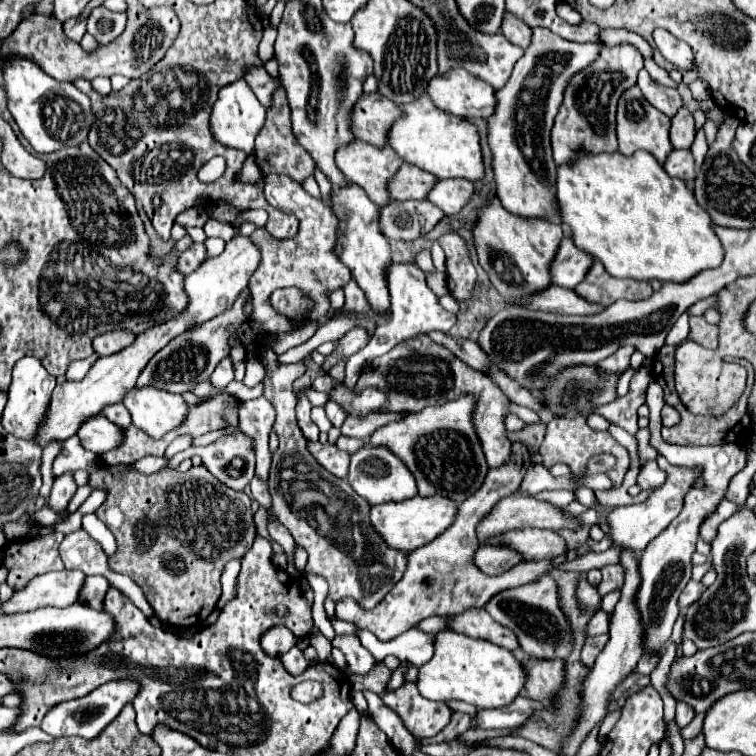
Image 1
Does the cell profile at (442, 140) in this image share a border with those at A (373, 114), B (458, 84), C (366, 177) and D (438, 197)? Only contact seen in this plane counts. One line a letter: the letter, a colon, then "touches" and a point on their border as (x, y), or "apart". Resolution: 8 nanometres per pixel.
A: touches (394, 123)
B: touches (444, 109)
C: touches (396, 152)
D: touches (458, 177)

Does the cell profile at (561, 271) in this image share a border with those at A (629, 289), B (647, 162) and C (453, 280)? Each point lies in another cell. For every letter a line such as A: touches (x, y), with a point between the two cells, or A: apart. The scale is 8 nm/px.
A: touches (585, 274)
B: touches (582, 249)
C: apart

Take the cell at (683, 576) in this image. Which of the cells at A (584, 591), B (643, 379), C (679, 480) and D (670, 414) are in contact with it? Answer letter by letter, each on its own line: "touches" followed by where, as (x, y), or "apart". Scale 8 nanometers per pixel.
A: apart
B: touches (646, 390)
C: touches (671, 521)
D: touches (660, 415)

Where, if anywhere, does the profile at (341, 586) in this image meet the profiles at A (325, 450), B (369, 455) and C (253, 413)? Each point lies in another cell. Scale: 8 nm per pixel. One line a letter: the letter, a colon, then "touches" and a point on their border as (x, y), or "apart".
A: touches (321, 464)
B: touches (357, 492)
C: touches (274, 409)

